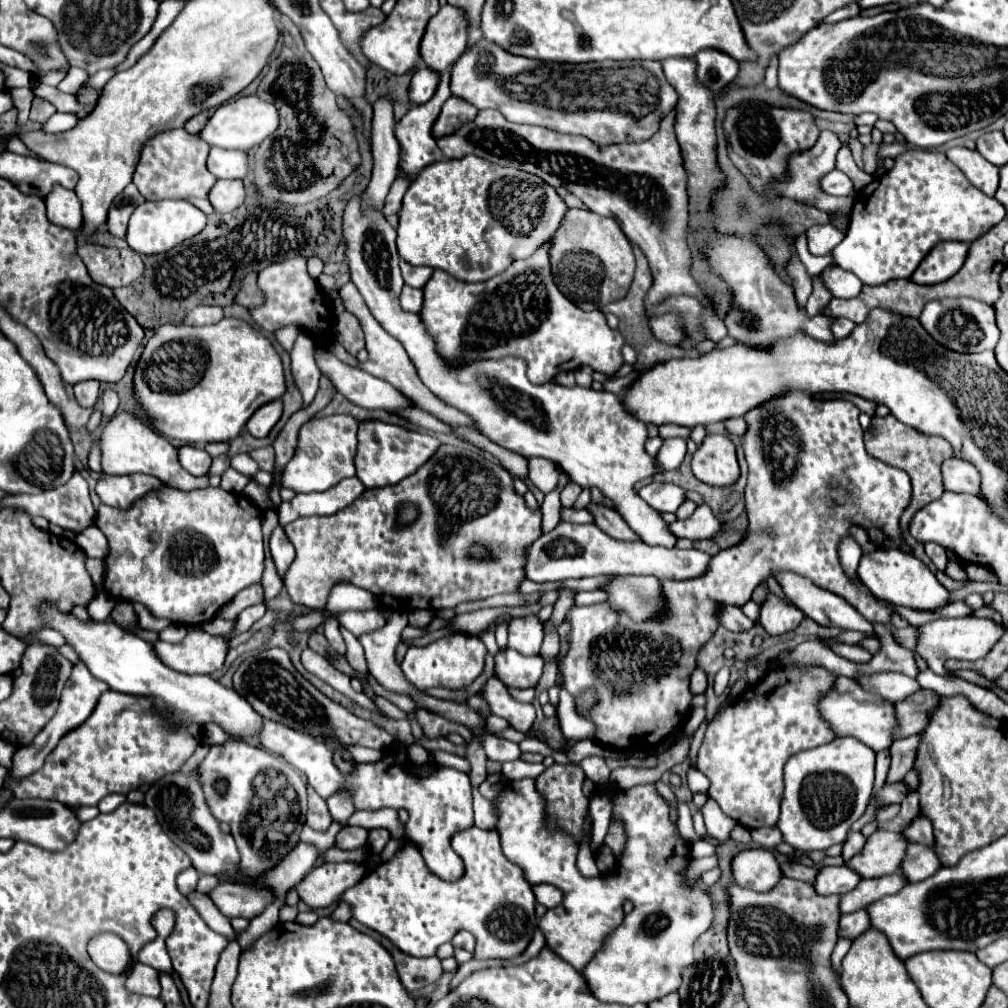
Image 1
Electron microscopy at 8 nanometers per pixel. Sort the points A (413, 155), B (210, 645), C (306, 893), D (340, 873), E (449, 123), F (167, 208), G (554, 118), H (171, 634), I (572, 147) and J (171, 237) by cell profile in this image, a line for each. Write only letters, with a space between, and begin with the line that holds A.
A
B
C D
E
F J
G
H
I

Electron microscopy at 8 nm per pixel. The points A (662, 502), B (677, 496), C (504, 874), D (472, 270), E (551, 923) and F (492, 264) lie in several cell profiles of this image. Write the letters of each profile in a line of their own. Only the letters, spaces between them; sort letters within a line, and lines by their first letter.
A B
C
D F
E

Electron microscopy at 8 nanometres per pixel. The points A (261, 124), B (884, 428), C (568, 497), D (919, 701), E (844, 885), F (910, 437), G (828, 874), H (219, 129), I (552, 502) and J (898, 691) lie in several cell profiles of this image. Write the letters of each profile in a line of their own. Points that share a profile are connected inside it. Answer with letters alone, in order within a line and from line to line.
A H
B F
C
D
E G
I
J

